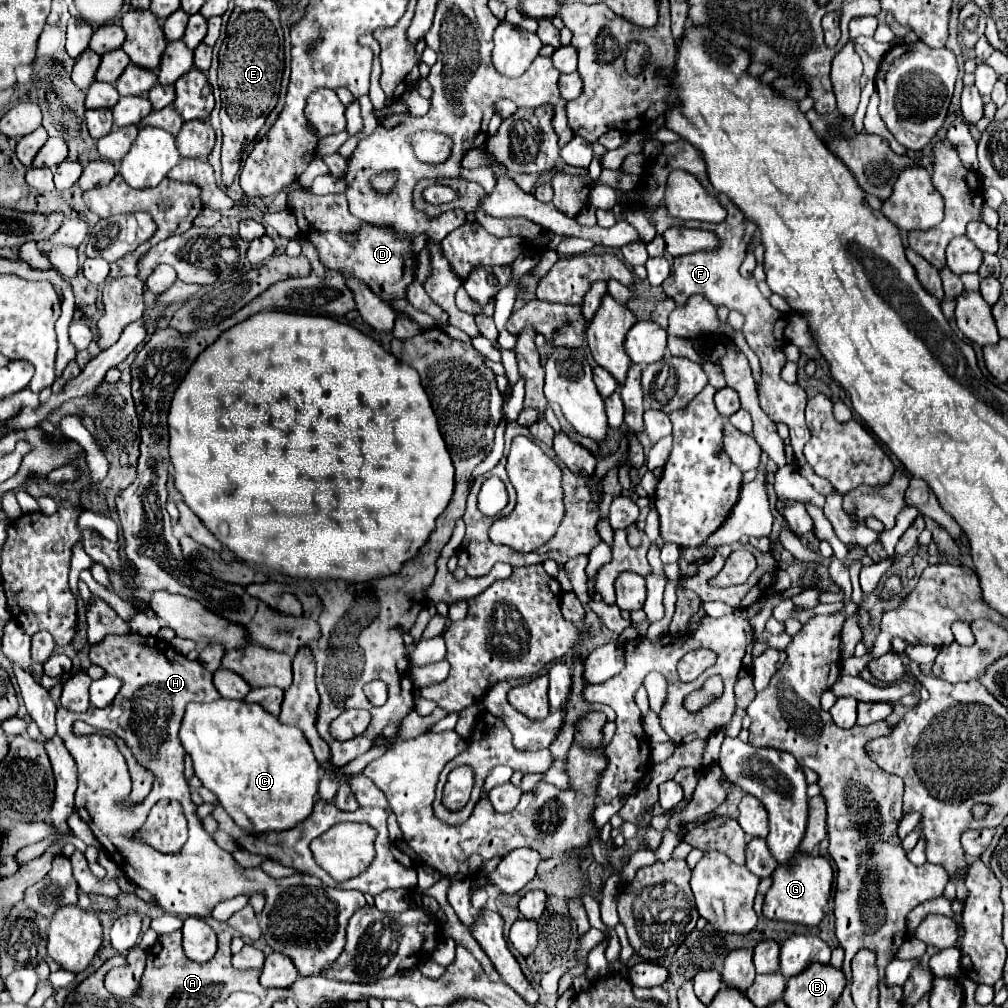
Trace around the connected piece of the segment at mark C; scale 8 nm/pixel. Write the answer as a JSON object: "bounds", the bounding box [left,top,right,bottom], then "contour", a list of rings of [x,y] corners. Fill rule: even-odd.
{"bounds":[180,699,320,831],"contour":[[[228,699],[188,703],[180,743],[194,761],[196,777],[218,797],[240,829],[282,831],[310,815],[320,781],[312,747],[300,729],[282,725],[258,703]]]}

